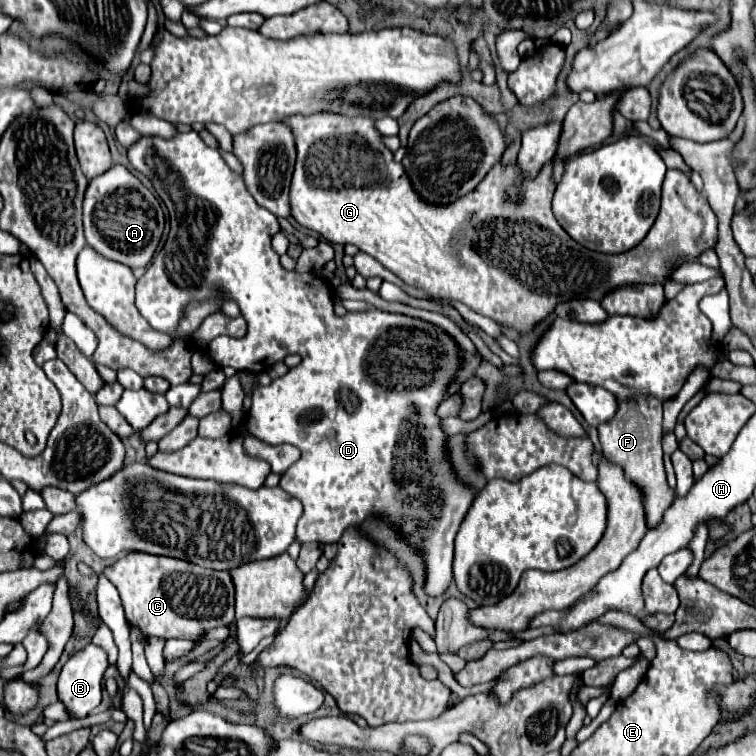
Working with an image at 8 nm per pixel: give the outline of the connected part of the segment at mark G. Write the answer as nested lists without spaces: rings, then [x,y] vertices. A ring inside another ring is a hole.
[[[317,112],[313,116],[293,116],[283,122],[293,128],[297,144],[289,204],[291,216],[303,228],[317,232],[329,244],[355,244],[397,274],[405,284],[421,288],[437,298],[459,300],[495,322],[513,326],[517,332],[533,330],[533,326],[553,312],[559,302],[575,298],[601,300],[605,292],[623,284],[665,282],[665,274],[671,272],[667,262],[673,256],[685,256],[689,262],[695,262],[705,248],[717,242],[717,218],[707,198],[693,188],[688,174],[676,169],[666,172],[661,186],[661,210],[643,242],[625,254],[609,256],[581,248],[581,244],[557,224],[551,212],[551,198],[555,192],[551,162],[535,180],[523,182],[525,194],[519,204],[509,204],[505,200],[505,188],[517,178],[517,164],[505,168],[499,162],[473,192],[463,196],[463,200],[449,206],[431,206],[413,192],[403,166],[397,164],[391,150],[385,148],[371,118],[343,118],[331,112]]]

